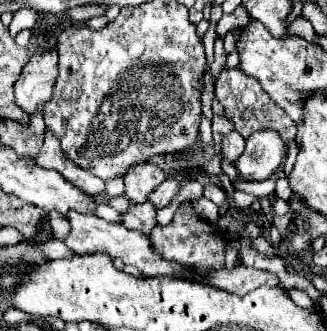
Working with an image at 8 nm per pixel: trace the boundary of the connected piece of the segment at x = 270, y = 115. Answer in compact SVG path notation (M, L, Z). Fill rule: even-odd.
M239 65L221 69L221 73L215 79L215 99L225 107L225 117L235 123L235 131L241 133L245 139L251 133L261 131L261 129L275 129L281 135L285 145L289 145L289 141L295 139L295 133L297 133L295 123L285 115L283 109L279 109L271 101L271 97L261 89L259 81L245 75Z

